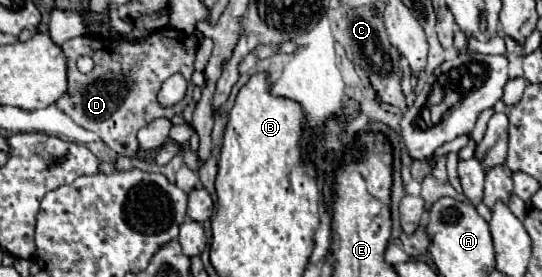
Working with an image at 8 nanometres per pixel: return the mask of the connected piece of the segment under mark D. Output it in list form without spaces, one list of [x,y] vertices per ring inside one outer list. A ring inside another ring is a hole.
[[[164,28],[162,32],[152,34],[150,40],[146,40],[144,44],[130,44],[124,40],[106,40],[92,36],[78,36],[66,40],[62,44],[62,52],[66,56],[68,66],[68,90],[56,102],[56,106],[78,126],[96,132],[114,152],[122,156],[134,156],[138,150],[136,132],[140,128],[144,128],[156,118],[172,118],[176,114],[182,114],[186,106],[194,104],[194,84],[190,82],[190,76],[194,72],[196,50],[188,50],[178,38],[184,38],[182,32]],[[80,56],[88,56],[94,60],[94,70],[90,74],[78,72],[76,60]],[[176,72],[180,72],[188,80],[186,98],[174,108],[162,108],[156,100],[156,94],[162,82]]]

